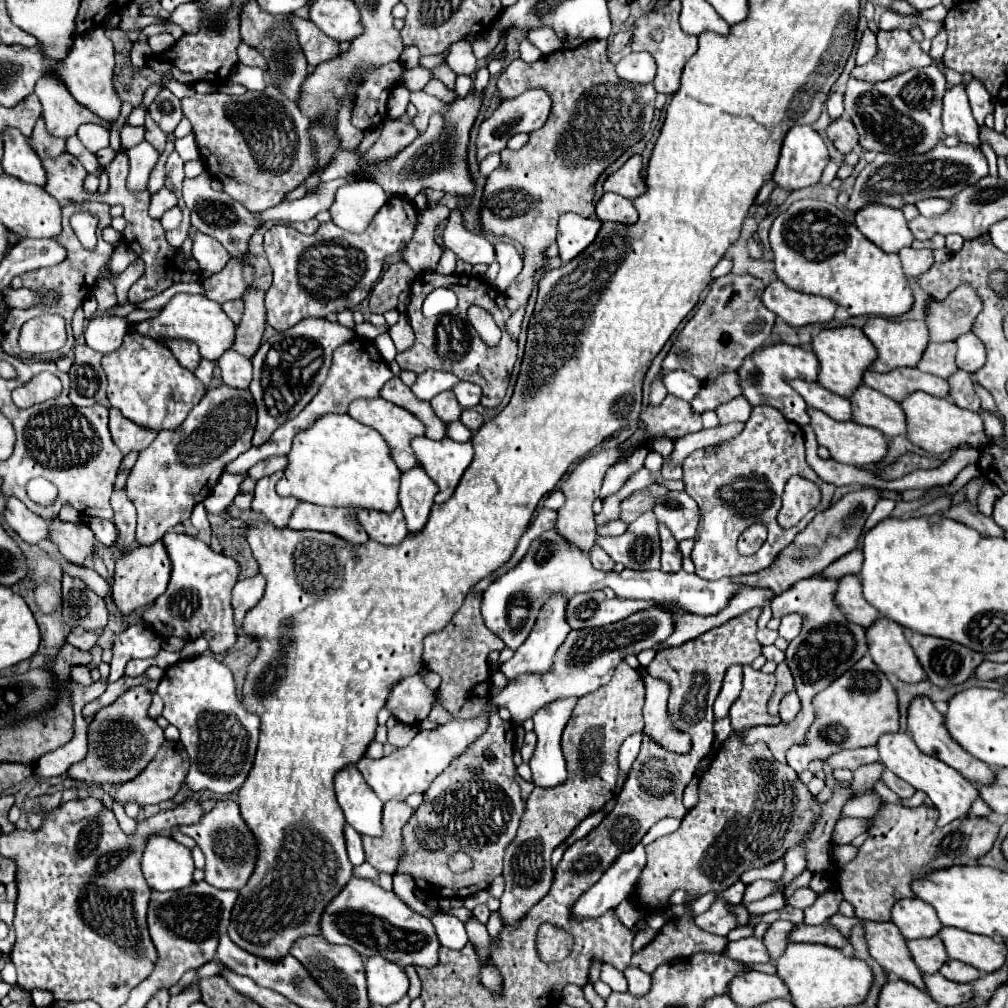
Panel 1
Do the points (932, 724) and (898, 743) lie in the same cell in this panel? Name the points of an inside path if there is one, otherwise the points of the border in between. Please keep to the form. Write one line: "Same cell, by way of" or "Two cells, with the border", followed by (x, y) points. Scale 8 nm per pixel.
Two cells, with the border (908, 732), (914, 739), (916, 746), (924, 754), (938, 758), (944, 764), (951, 766), (956, 772), (959, 772)

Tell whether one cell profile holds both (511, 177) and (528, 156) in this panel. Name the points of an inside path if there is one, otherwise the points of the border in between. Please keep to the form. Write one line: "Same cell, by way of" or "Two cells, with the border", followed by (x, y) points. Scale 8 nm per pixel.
Same cell, by way of (518, 166)

